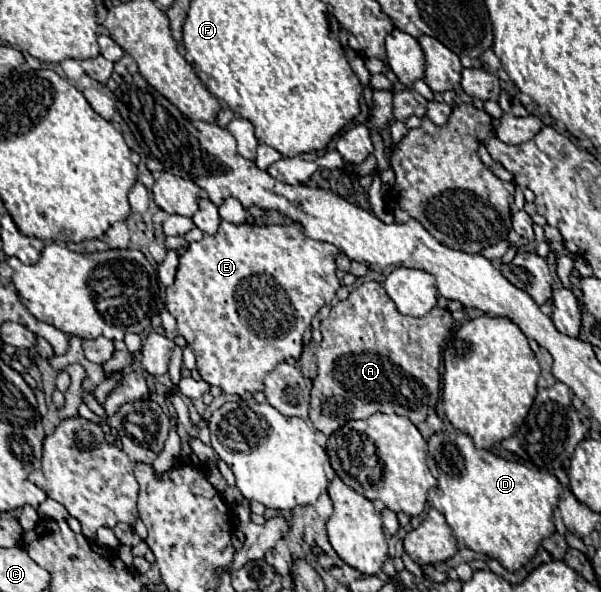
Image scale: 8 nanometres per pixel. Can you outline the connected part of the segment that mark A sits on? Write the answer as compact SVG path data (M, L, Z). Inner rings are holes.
M380 283L356 287L320 323L324 339L316 351L318 377L310 393L312 425L332 435L344 423L368 419L374 413L404 415L414 425L424 421L440 399L442 341L452 327L448 309L434 307L420 319L406 317L396 311Z

